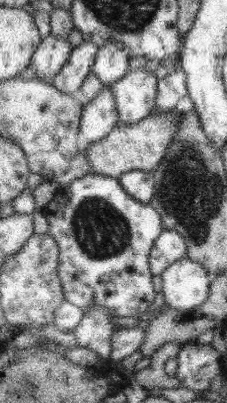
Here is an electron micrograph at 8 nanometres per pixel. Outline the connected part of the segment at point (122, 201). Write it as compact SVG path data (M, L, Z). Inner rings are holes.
M86 174L58 188L49 204L41 210L49 223L48 234L59 247L58 276L62 283L63 297L80 307L84 314L92 305L106 307L112 315L139 319L155 299L153 275L149 254L153 244L164 230L161 216L150 204L133 199L118 179L111 176Z

